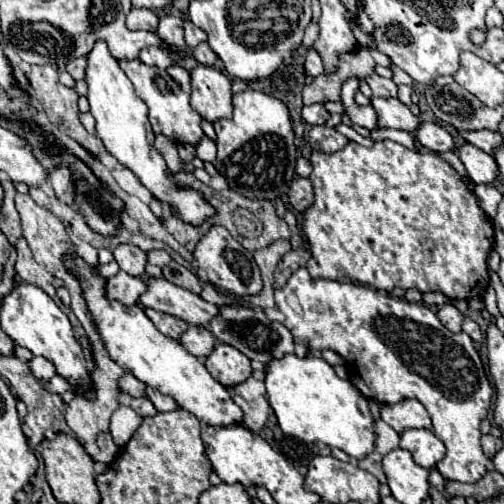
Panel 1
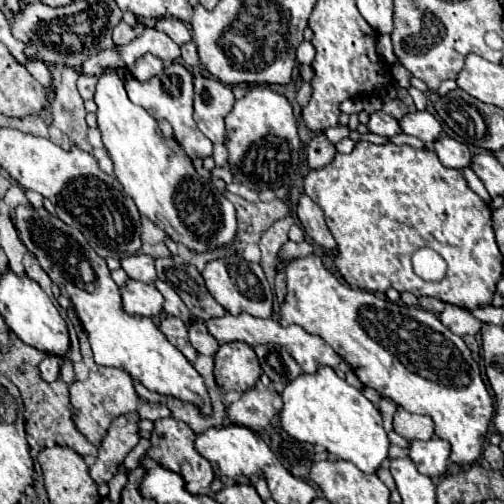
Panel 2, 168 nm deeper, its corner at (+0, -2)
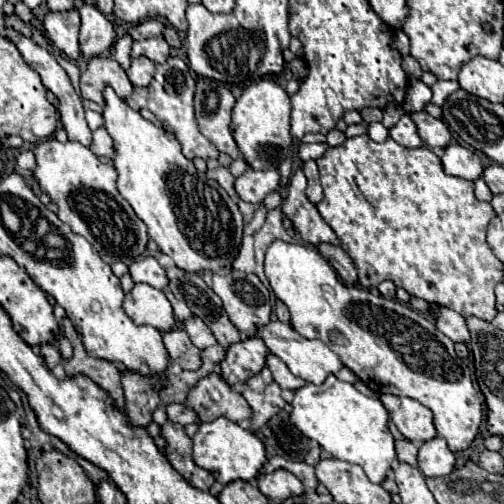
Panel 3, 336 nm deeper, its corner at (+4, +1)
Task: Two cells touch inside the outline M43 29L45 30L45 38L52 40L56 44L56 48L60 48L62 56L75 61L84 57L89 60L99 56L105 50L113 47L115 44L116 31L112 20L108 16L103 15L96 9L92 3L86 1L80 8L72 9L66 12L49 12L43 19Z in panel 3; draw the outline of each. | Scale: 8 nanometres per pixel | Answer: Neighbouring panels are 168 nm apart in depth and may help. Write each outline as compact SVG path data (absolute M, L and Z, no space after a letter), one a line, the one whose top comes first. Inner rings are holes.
M86 1L78 9L80 29L78 41L81 56L89 60L99 56L115 44L116 31L112 20L103 15L92 3Z
M77 9L66 12L49 12L43 19L45 38L52 40L56 48L60 48L62 56L75 61L81 56L78 41L80 15Z

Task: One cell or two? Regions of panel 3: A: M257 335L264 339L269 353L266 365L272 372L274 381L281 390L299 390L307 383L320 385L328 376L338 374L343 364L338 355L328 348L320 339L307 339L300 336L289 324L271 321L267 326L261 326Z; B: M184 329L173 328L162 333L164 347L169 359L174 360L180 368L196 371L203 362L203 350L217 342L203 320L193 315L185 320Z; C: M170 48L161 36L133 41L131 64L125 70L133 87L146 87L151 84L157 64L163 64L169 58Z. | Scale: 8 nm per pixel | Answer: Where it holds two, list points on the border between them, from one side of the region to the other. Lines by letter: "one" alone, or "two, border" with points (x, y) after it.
A: two, border (269, 353), (273, 353), (306, 383)
B: two, border (182, 329), (186, 332), (189, 339), (202, 350)
C: two, border (131, 59), (144, 55), (157, 63)

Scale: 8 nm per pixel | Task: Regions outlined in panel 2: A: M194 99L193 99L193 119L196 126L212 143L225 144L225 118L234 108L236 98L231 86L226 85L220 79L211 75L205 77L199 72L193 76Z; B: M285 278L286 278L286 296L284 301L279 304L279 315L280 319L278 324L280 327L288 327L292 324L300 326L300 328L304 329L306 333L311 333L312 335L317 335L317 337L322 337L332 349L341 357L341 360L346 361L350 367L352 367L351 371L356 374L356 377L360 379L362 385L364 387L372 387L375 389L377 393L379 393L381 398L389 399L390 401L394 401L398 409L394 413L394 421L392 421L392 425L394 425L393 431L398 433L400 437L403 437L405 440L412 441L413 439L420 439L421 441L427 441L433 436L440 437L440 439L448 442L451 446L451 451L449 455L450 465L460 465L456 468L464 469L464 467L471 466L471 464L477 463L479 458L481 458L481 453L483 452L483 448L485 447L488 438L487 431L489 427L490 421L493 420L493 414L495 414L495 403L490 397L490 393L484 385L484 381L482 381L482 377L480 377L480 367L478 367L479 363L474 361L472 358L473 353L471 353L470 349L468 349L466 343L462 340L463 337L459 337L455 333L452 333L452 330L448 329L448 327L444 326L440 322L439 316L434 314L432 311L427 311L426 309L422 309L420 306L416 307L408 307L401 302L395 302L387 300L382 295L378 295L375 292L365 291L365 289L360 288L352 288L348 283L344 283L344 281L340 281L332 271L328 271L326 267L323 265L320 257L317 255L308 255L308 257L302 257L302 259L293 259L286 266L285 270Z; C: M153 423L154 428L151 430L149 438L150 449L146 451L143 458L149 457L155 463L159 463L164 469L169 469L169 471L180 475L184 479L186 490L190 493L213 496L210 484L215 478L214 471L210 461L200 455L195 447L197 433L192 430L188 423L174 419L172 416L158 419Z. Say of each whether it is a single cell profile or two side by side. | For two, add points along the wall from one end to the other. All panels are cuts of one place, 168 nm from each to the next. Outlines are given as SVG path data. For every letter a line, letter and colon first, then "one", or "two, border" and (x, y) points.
A: one
B: two, border (399, 407), (401, 406), (411, 412), (425, 414), (433, 423), (435, 435)
C: one

